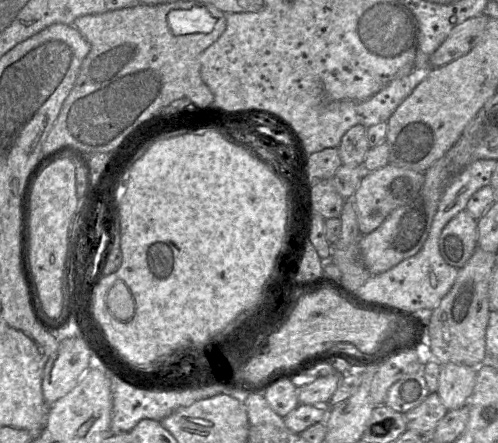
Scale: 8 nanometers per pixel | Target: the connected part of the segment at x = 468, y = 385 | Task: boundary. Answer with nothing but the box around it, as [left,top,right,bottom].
[437,363,477,411]

